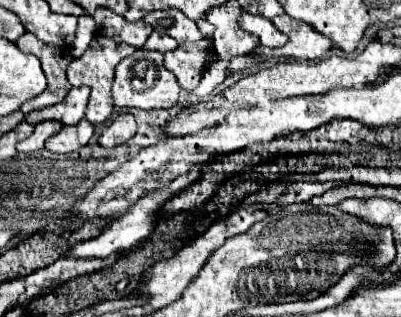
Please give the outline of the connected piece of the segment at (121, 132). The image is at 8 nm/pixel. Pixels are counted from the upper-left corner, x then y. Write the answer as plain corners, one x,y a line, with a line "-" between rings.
121,113
113,119
111,125
105,127
105,131
101,133
99,137
99,145
101,147
117,147
117,145
125,145
137,131
137,125
135,125
135,119
131,113

